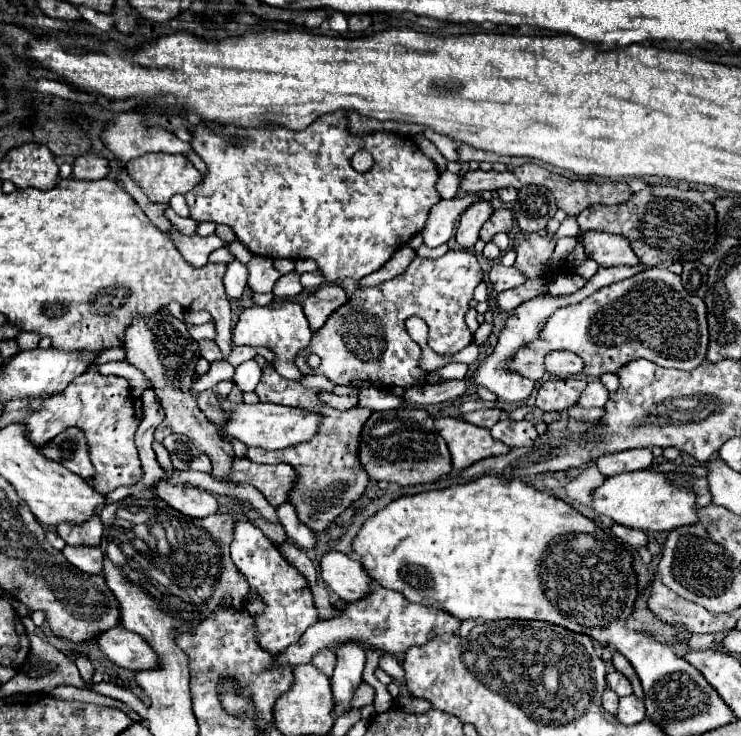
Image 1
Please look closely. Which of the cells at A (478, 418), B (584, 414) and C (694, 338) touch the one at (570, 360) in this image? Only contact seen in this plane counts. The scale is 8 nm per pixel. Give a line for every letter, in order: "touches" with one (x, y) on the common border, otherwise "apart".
A: apart
B: apart
C: touches (564, 350)

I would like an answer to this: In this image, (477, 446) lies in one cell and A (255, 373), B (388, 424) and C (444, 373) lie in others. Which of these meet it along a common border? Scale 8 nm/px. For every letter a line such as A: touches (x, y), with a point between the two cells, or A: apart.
A: apart
B: touches (445, 443)
C: apart

